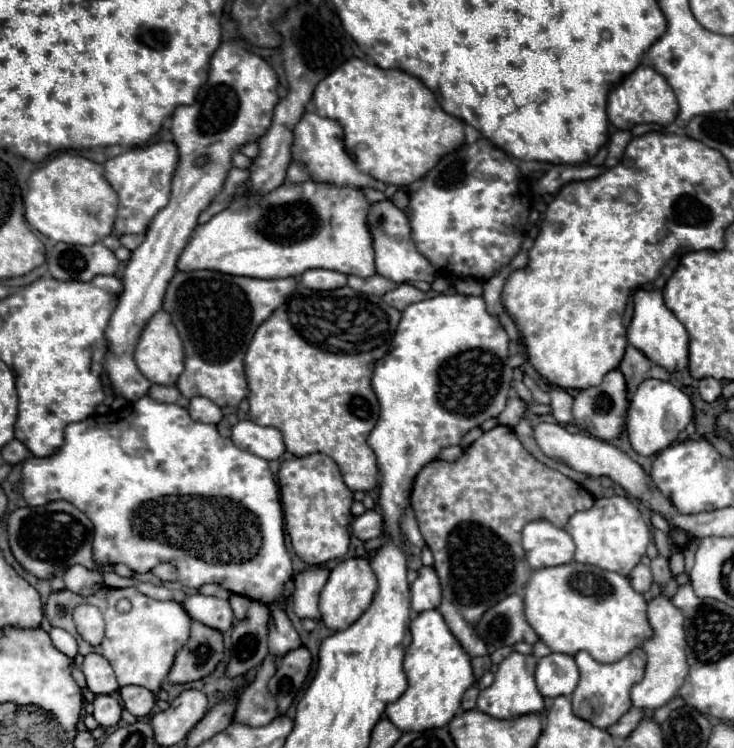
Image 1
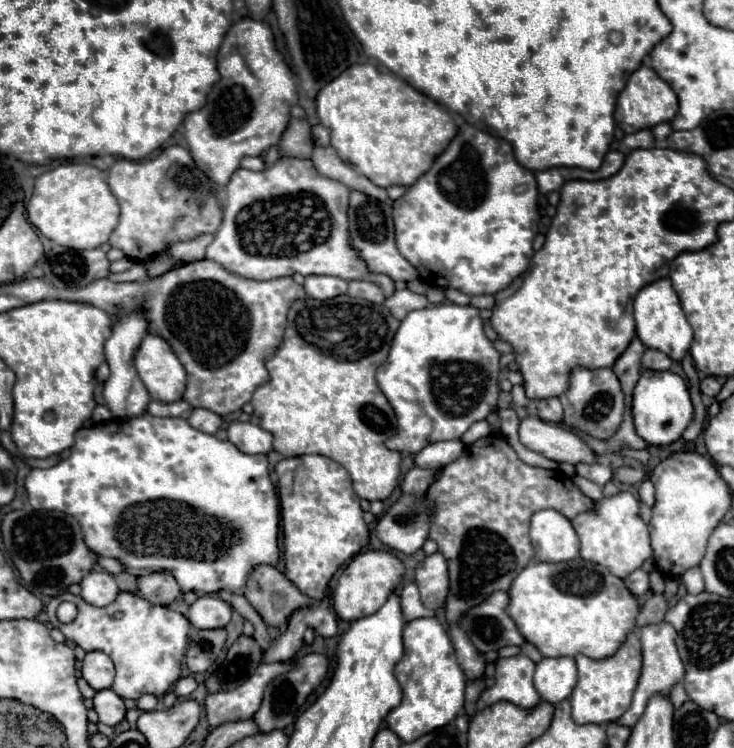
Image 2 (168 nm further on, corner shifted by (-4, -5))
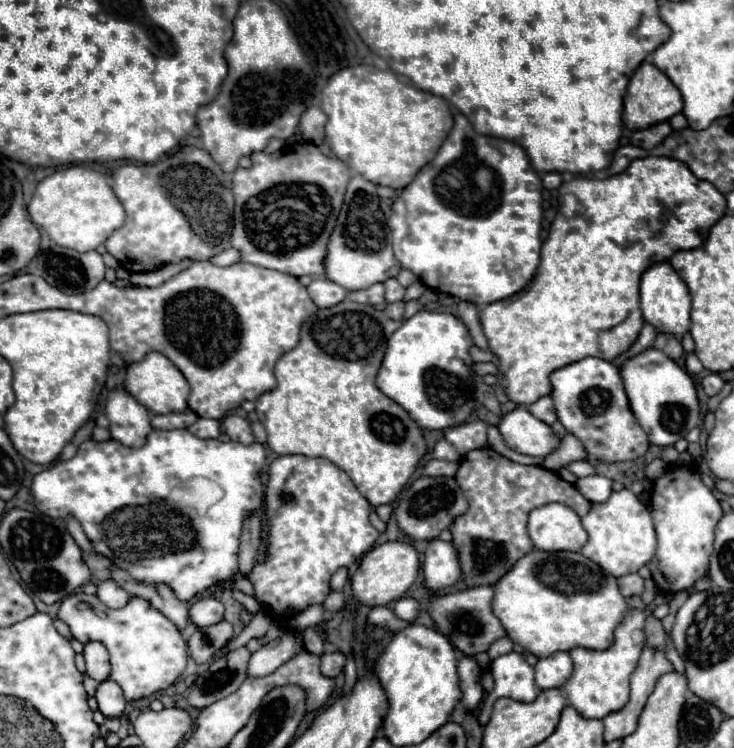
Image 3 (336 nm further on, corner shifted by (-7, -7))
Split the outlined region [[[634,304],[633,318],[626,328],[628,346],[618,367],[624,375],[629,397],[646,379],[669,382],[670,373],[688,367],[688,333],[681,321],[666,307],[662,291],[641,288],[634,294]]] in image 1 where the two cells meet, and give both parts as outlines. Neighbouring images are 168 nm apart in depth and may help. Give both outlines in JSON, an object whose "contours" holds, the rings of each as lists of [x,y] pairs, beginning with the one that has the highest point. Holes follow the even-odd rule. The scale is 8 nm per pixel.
{"contours":[[[[641,288],[634,294],[634,304],[633,318],[626,328],[628,345],[644,352],[652,363],[669,373],[683,371],[688,367],[688,333],[681,321],[666,307],[662,291]]],[[[628,345],[626,353],[618,367],[626,381],[628,396],[633,396],[637,388],[646,379],[657,379],[669,382],[670,373],[664,368],[659,367],[652,360],[645,356],[644,352],[639,351],[636,347]]]]}

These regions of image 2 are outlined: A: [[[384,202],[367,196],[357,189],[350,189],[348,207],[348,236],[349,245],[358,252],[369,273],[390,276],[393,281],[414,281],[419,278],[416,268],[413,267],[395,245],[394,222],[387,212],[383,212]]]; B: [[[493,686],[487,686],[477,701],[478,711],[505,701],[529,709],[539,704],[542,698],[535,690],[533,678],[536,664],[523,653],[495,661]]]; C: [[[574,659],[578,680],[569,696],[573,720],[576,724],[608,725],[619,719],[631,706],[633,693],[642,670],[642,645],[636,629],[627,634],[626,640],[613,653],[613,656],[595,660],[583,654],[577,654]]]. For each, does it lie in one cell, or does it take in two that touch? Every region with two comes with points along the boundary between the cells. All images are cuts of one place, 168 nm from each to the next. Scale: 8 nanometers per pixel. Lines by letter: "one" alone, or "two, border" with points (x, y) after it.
A: one
B: one
C: one

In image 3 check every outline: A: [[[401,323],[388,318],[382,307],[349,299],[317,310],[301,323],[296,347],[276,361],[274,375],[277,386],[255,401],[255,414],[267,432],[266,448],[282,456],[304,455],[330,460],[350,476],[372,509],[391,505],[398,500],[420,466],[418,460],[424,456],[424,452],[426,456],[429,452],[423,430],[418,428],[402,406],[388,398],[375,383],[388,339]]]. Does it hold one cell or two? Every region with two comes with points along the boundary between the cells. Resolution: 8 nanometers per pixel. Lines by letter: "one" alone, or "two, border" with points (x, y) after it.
A: one

